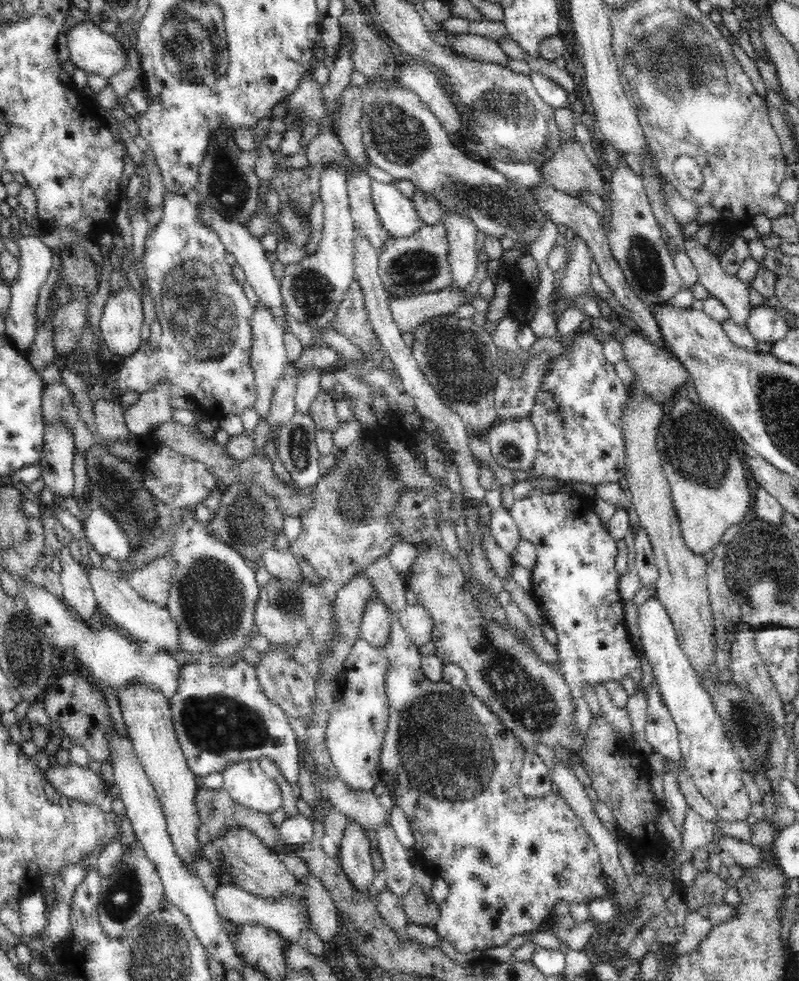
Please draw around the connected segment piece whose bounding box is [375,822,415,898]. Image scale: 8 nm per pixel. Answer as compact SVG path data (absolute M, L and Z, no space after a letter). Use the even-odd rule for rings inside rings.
M390 823L376 826L375 831L379 842L378 850L383 858L387 888L402 898L415 886L415 864L411 864L407 849L398 841Z

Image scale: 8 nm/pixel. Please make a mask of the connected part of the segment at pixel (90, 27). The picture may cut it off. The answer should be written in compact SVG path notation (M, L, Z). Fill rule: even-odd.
M86 19L86 24L76 24L68 32L70 60L98 76L110 79L128 62L128 51L113 34L104 33L100 27Z

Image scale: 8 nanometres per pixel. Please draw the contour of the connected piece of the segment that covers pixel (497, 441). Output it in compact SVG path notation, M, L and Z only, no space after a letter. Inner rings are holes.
M529 417L497 421L489 428L487 443L498 466L528 470L538 456L538 434Z

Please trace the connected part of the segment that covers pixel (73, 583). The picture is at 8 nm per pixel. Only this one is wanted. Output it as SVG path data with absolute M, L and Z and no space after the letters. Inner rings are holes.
M62 546L60 559L62 571L59 577L64 589L63 601L68 607L74 607L80 619L85 622L96 614L96 606L98 606L92 583L79 565L79 561L72 558L68 546Z

